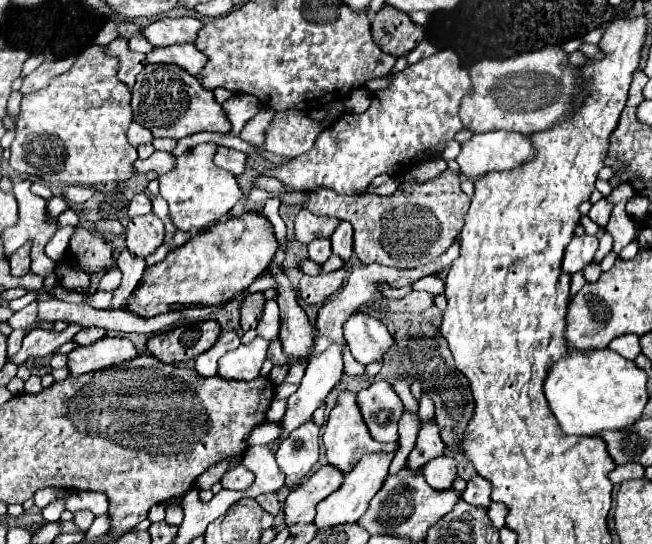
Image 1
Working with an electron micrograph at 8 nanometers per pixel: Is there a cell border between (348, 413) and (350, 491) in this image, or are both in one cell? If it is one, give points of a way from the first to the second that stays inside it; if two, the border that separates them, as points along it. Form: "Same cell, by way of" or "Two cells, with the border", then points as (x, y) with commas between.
Two cells, with the border (345, 476), (348, 473), (350, 473), (350, 471), (352, 471), (352, 469), (354, 469), (354, 467), (366, 455), (395, 453)

